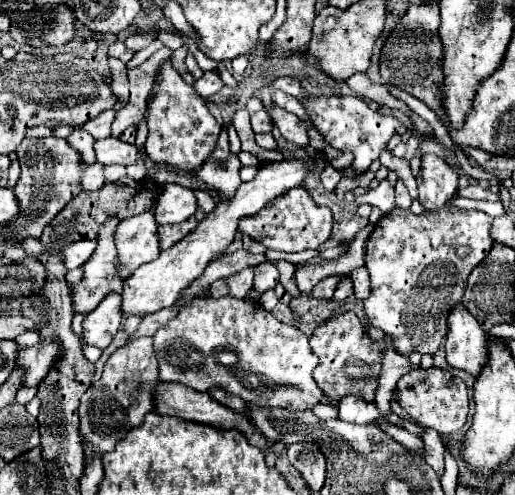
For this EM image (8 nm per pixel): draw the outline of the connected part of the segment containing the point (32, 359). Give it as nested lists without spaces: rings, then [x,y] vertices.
[[[53,338],[41,340],[35,348],[19,348],[17,366],[23,368],[23,386],[37,386],[41,382],[47,370],[55,364],[55,358],[59,358],[57,350],[59,342]]]

